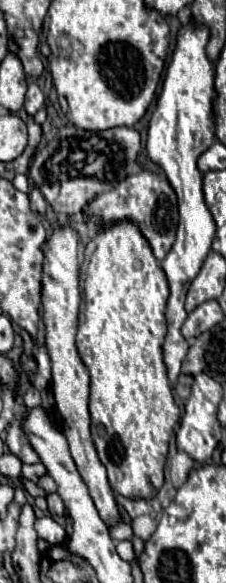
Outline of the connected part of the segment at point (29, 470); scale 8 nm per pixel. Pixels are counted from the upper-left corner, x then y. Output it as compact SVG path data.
M42 463L32 465L23 464L21 469L21 476L29 479L29 481L33 481L33 483L37 483L46 473L47 470Z

